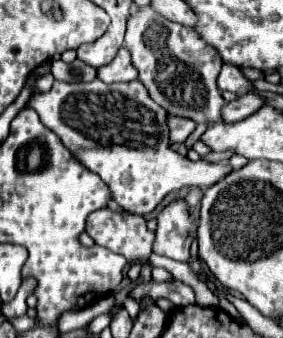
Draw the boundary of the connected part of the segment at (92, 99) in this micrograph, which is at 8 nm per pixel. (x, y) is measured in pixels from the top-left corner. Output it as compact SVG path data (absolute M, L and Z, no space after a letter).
M54 80L48 92L34 92L30 96L28 108L38 112L40 122L58 134L58 138L82 166L96 172L104 180L114 202L136 214L150 214L170 192L184 186L200 186L204 190L232 170L226 164L208 164L204 160L192 162L172 150L168 112L156 106L140 80L120 84L104 84L100 80Z

